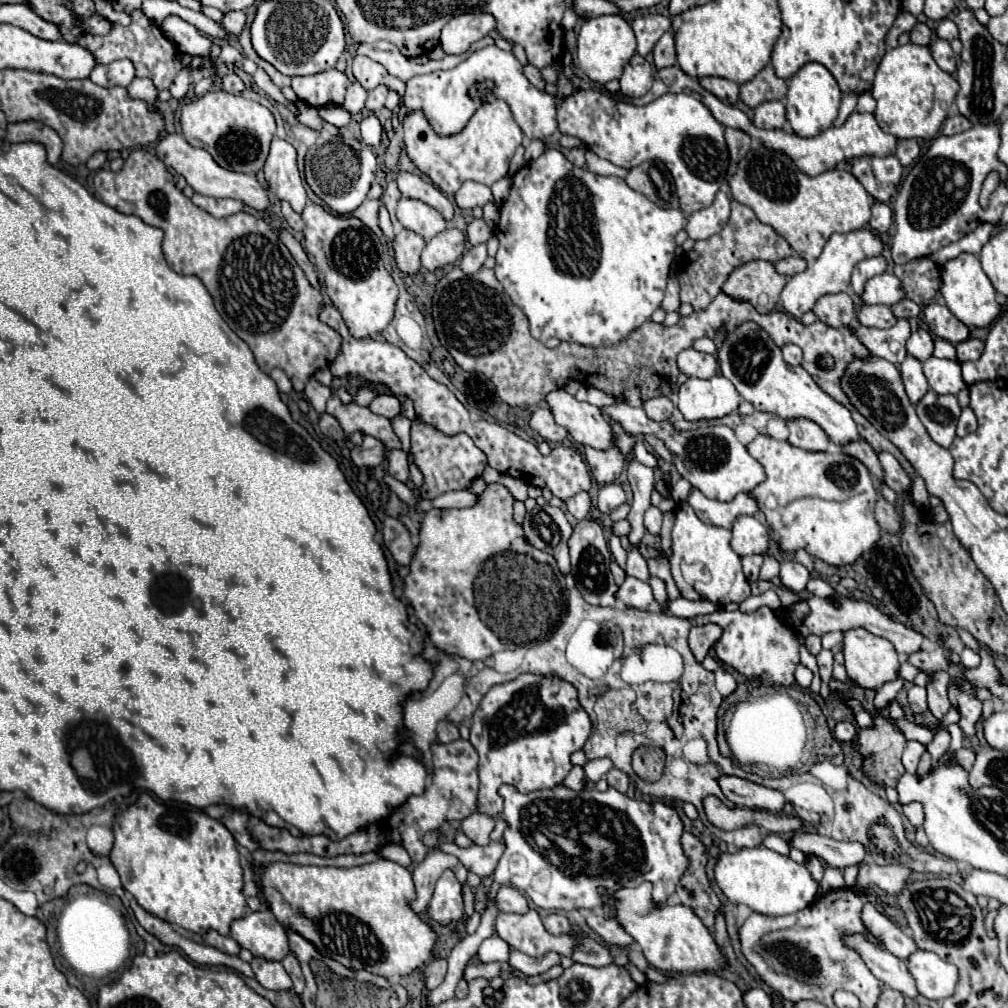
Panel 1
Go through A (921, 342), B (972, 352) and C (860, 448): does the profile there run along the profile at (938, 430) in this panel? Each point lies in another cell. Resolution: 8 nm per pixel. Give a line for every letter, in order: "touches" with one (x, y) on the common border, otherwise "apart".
A: apart
B: apart
C: apart

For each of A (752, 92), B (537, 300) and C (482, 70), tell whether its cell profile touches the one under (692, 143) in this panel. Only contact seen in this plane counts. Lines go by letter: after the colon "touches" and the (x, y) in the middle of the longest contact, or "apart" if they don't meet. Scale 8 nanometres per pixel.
A: apart
B: touches (682, 211)
C: touches (557, 109)

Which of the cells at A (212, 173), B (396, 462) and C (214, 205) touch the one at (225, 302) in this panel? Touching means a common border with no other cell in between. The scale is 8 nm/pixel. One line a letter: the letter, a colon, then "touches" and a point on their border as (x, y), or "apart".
A: touches (164, 162)
B: apart
C: touches (212, 214)

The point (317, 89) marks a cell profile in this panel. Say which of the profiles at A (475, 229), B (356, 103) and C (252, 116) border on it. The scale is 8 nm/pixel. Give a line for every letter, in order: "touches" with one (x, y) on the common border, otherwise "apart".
A: apart
B: touches (345, 91)
C: apart

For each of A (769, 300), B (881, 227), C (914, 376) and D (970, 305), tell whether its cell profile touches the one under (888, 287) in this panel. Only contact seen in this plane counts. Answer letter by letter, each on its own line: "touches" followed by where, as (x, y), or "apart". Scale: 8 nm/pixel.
A: apart
B: apart
C: apart
D: apart

